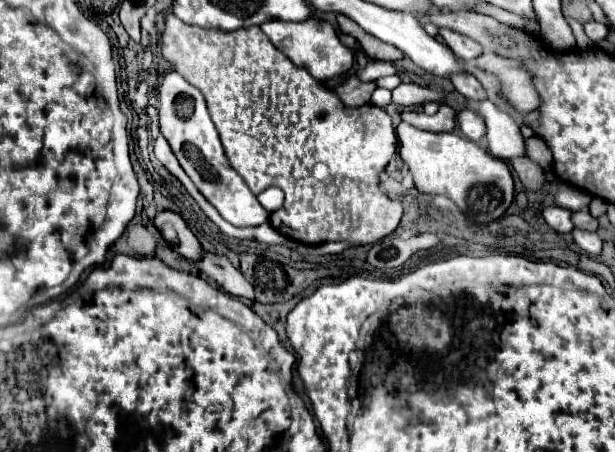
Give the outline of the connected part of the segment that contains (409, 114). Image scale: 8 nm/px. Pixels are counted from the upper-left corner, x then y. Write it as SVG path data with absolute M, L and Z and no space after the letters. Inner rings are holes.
M441 105L435 115L425 115L423 111L405 111L401 117L409 125L423 129L423 131L439 133L439 131L453 131L455 129L455 111L447 105Z

